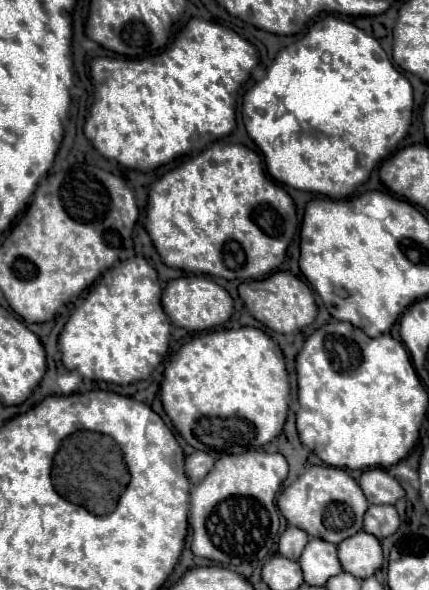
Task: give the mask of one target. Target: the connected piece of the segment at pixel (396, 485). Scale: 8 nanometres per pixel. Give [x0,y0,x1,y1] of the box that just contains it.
[359,467,405,505]

